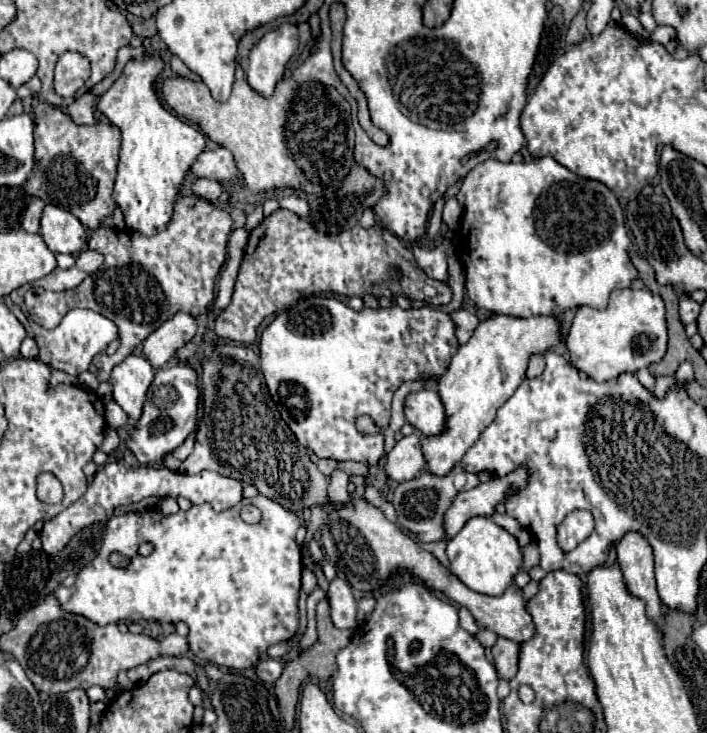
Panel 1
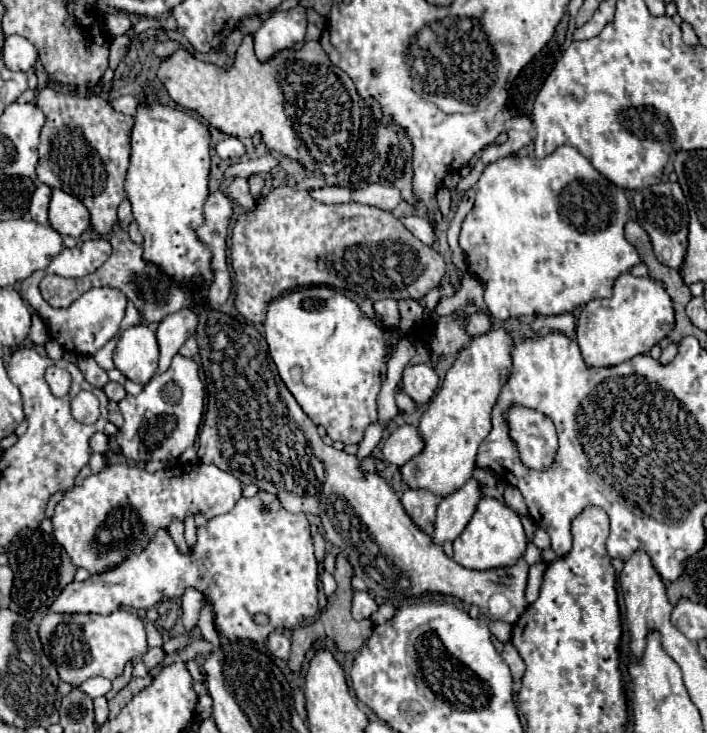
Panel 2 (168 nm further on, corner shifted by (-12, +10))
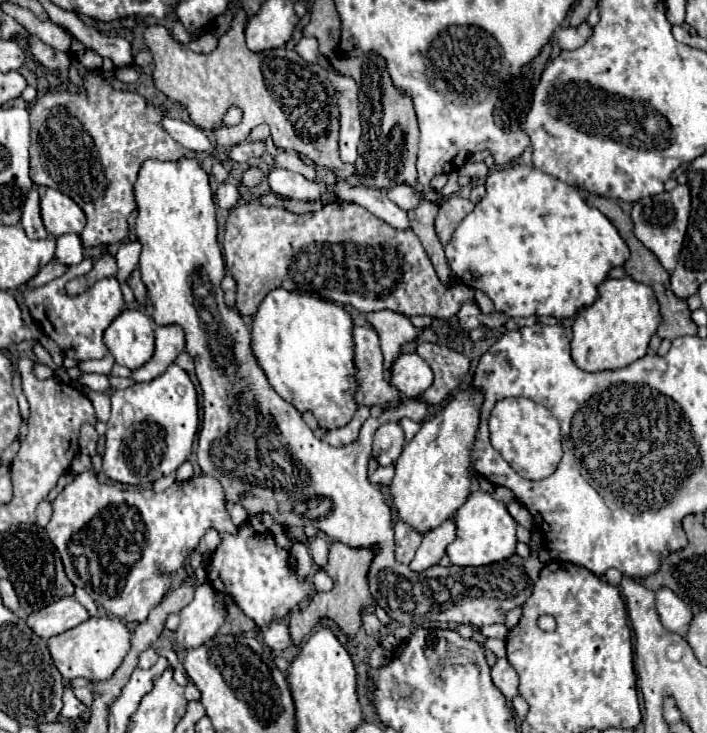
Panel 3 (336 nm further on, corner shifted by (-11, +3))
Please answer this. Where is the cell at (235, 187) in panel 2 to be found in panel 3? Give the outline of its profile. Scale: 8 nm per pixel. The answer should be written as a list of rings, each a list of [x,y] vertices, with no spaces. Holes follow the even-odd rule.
[[[223,182],[217,192],[215,192],[215,200],[217,200],[217,206],[223,208],[223,210],[231,210],[239,204],[239,190],[237,186],[229,184],[229,182]]]

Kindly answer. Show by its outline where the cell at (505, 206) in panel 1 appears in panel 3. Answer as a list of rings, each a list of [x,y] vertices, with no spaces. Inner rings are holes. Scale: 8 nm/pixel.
[[[515,164],[515,166],[507,166],[507,168],[489,170],[487,180],[485,180],[485,188],[487,188],[487,194],[479,200],[475,210],[469,216],[465,216],[461,220],[461,224],[455,228],[451,242],[445,246],[445,256],[449,260],[451,270],[457,274],[457,278],[471,288],[483,290],[493,300],[495,312],[501,312],[505,318],[515,318],[515,316],[555,316],[561,320],[571,318],[581,308],[591,306],[599,298],[599,286],[607,280],[609,272],[617,266],[623,266],[629,260],[629,248],[623,242],[623,238],[619,236],[617,228],[611,224],[611,220],[607,220],[605,214],[601,214],[597,208],[593,208],[585,202],[585,198],[577,190],[577,186],[571,186],[551,174],[537,170],[537,168],[529,168],[525,164]]]

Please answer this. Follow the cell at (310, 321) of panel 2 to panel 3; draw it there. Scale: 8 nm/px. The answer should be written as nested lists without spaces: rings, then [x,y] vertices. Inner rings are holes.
[[[275,288],[269,292],[259,306],[259,312],[253,316],[253,352],[265,370],[269,384],[275,392],[293,404],[299,412],[311,412],[321,428],[333,430],[347,426],[359,404],[355,402],[355,394],[359,388],[357,366],[355,366],[355,342],[353,342],[353,320],[351,314],[329,300],[321,300],[311,294],[289,292],[285,288]]]

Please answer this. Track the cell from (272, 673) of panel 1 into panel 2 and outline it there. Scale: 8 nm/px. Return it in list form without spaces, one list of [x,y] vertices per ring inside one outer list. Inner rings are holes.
[[[282,631],[270,633],[268,639],[266,639],[266,645],[268,645],[272,655],[276,655],[276,657],[280,657],[284,661],[288,659],[288,655],[290,655],[290,639]]]

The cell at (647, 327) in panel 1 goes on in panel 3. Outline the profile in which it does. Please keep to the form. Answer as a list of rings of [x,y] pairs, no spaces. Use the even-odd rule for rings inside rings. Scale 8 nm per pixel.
[[[609,278],[599,286],[599,298],[595,304],[583,308],[575,316],[571,356],[575,364],[585,372],[625,368],[647,354],[649,340],[653,334],[657,334],[661,322],[663,318],[659,302],[655,300],[655,294],[649,286],[635,282],[633,278]]]

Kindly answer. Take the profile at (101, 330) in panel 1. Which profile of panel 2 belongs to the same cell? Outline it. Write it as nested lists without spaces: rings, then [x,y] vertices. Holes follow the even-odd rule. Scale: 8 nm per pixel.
[[[84,243],[84,245],[74,247],[74,249],[62,249],[62,253],[58,257],[54,257],[52,263],[44,271],[36,271],[36,273],[32,273],[30,277],[26,277],[22,281],[20,293],[22,293],[22,299],[26,299],[34,307],[34,311],[44,319],[44,323],[48,325],[48,333],[52,335],[52,339],[56,343],[60,343],[62,347],[66,347],[72,353],[94,355],[100,347],[104,347],[120,331],[120,323],[124,319],[124,309],[126,309],[126,297],[124,297],[124,293],[120,293],[118,289],[112,289],[112,287],[96,287],[96,289],[86,291],[70,307],[58,309],[58,307],[48,305],[44,301],[44,297],[40,295],[40,289],[38,289],[44,273],[52,273],[54,267],[62,267],[64,263],[68,263],[70,261],[70,253],[84,253],[84,247],[92,247],[92,245]]]

